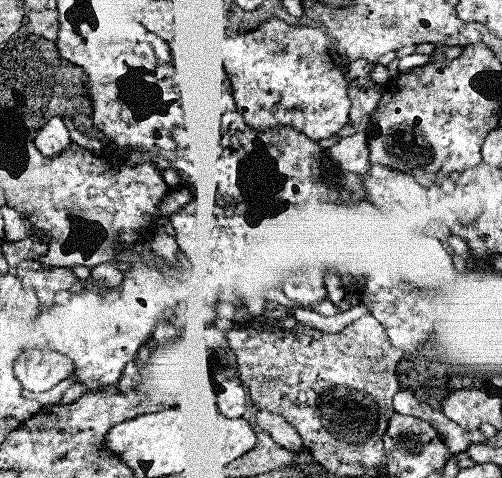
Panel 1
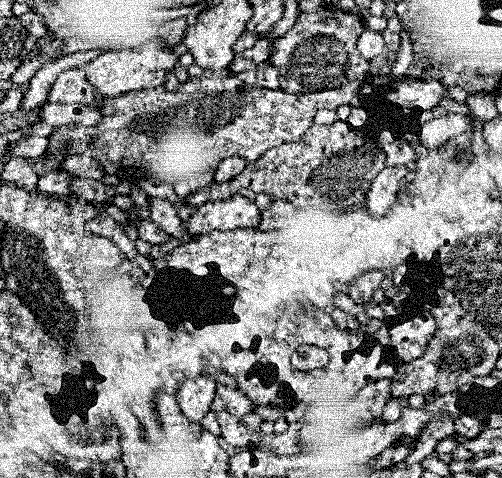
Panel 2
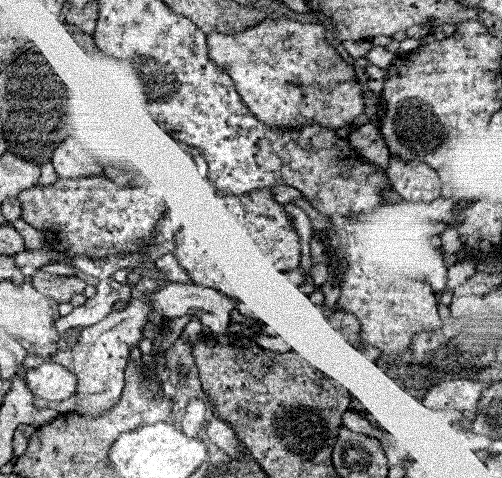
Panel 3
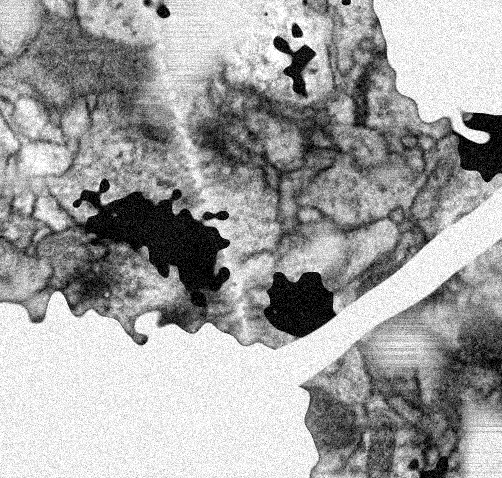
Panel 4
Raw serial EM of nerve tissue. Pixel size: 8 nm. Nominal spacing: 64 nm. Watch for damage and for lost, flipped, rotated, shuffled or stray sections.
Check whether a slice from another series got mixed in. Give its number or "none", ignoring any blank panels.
2

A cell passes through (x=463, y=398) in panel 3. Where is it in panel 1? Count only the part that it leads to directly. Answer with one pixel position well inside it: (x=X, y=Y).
(x=469, y=407)

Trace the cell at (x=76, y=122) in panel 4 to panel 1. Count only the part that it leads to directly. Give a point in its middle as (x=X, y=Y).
(x=53, y=138)

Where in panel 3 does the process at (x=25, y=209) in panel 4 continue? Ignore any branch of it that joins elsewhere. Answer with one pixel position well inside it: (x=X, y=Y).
(x=4, y=239)

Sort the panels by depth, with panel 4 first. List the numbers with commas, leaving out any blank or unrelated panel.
4, 1, 3

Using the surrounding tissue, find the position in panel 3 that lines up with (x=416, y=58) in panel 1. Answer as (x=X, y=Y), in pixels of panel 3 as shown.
(x=417, y=37)

